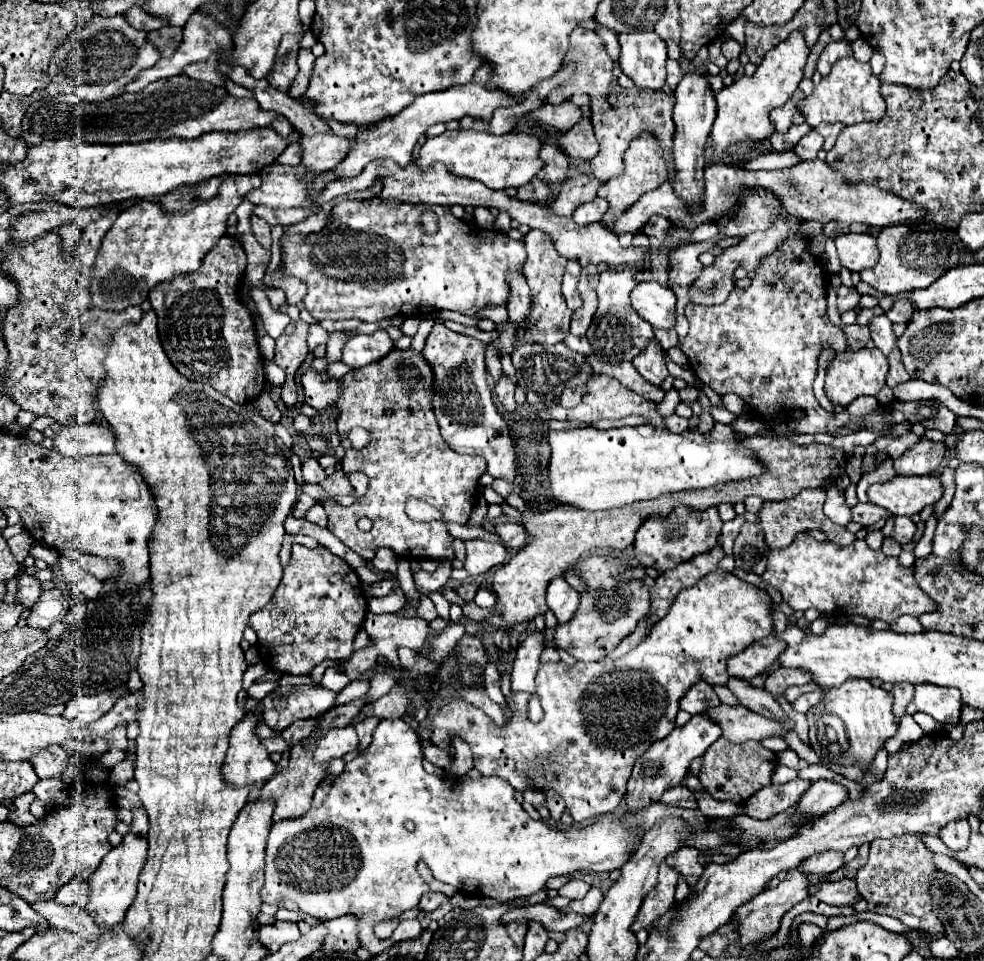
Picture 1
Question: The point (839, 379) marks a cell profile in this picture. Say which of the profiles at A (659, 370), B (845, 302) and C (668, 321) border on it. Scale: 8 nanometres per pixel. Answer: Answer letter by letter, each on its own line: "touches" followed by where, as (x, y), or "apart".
A: apart
B: apart
C: apart

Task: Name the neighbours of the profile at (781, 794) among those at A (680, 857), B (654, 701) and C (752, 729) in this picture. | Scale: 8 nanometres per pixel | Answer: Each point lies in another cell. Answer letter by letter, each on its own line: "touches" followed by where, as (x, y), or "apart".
A: apart
B: apart
C: apart

